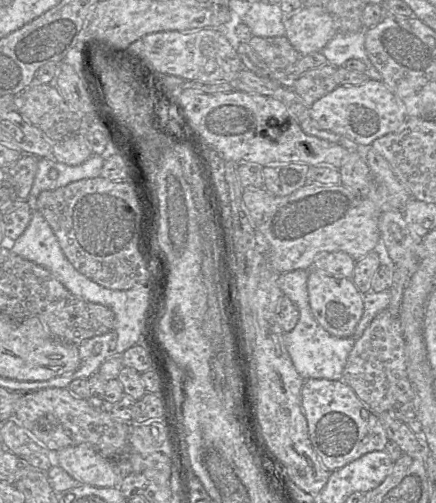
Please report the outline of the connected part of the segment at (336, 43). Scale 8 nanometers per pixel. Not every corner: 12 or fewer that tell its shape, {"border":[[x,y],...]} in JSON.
{"border":[[365,28],[337,33],[321,50],[329,64],[342,67],[350,59],[366,65],[369,79],[382,76],[369,60]]}

